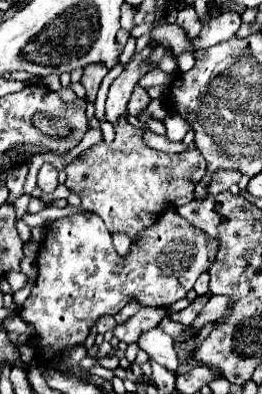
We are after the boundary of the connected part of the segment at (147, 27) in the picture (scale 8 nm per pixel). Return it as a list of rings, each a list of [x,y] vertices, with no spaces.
[[[136,17],[134,18],[136,26],[129,33],[131,37],[138,38],[149,33],[152,39],[160,41],[165,47],[168,44],[176,56],[186,51],[196,52],[196,49],[191,46],[186,31],[178,24],[147,24],[142,21],[143,19]]]

